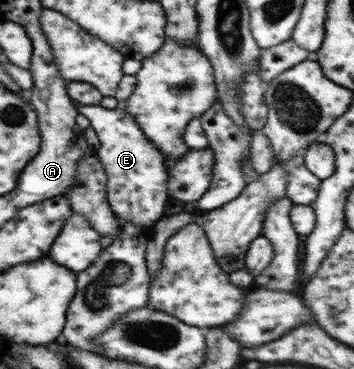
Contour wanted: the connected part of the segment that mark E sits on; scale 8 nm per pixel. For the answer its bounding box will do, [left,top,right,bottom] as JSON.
[75,104,171,228]

